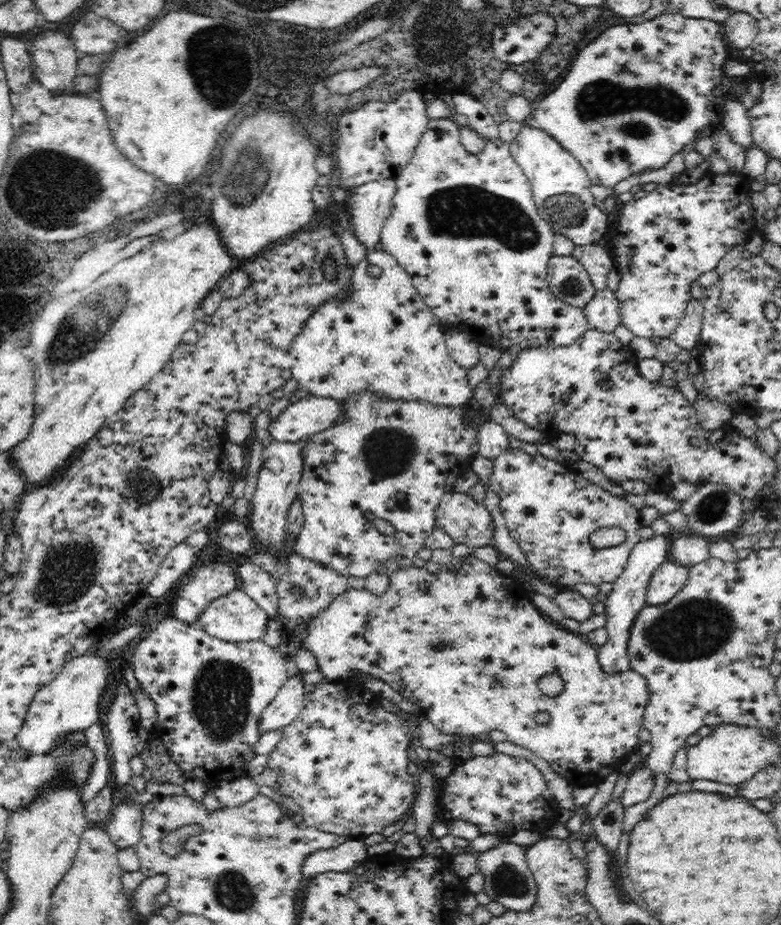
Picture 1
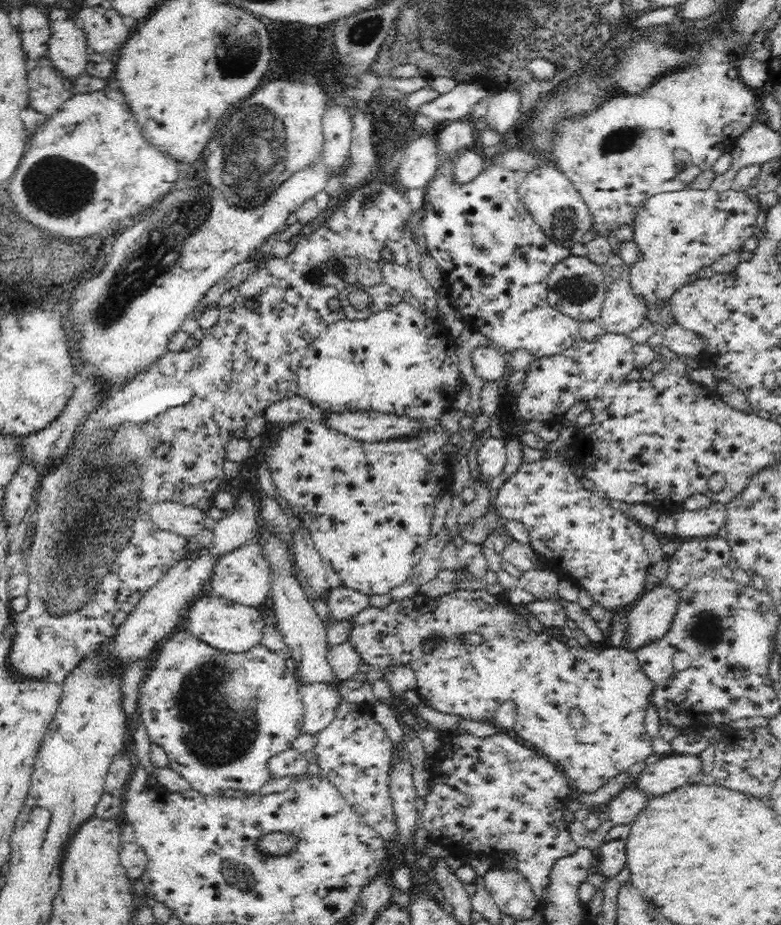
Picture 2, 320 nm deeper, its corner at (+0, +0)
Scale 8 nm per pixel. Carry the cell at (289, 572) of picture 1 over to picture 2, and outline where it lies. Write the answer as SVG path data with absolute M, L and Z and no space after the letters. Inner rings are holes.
M330 588L328 607L336 621L346 621L356 617L371 606L369 597L352 588Z

